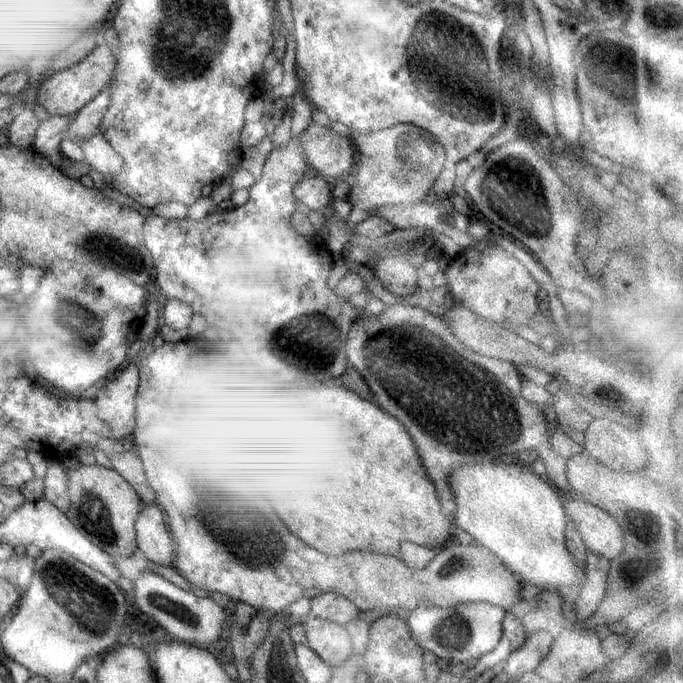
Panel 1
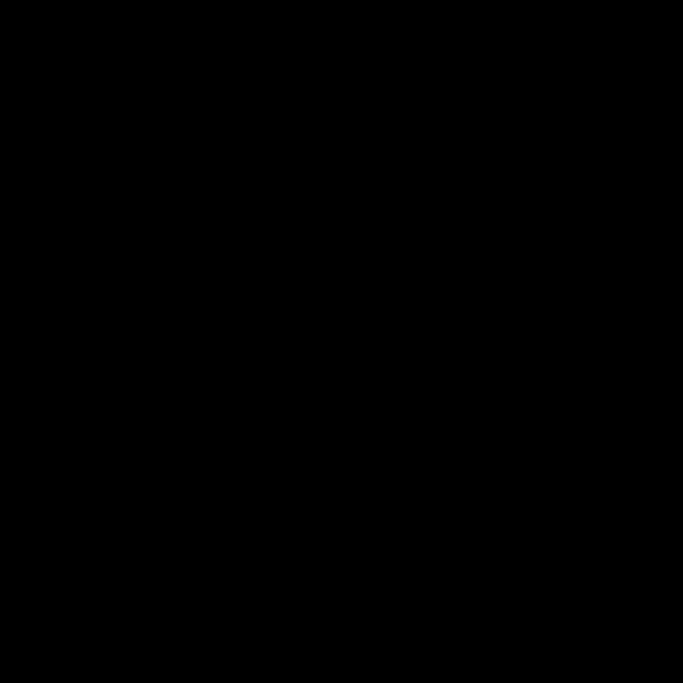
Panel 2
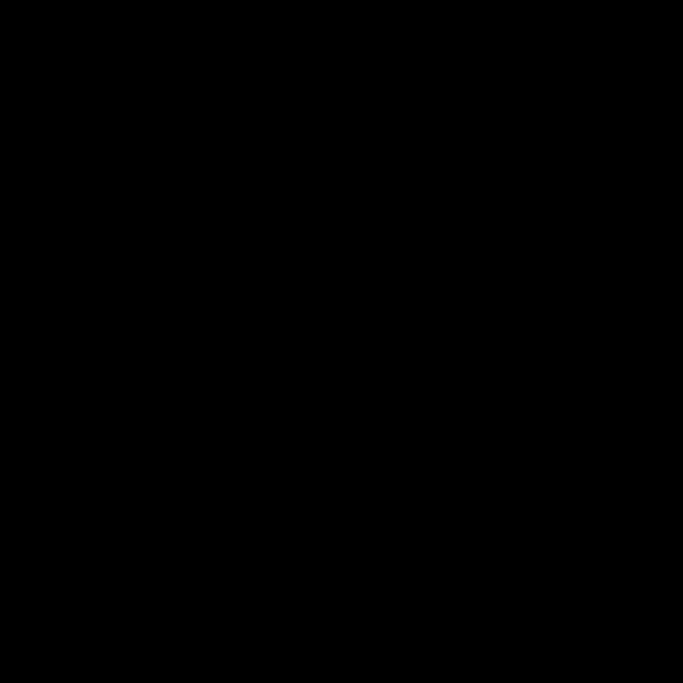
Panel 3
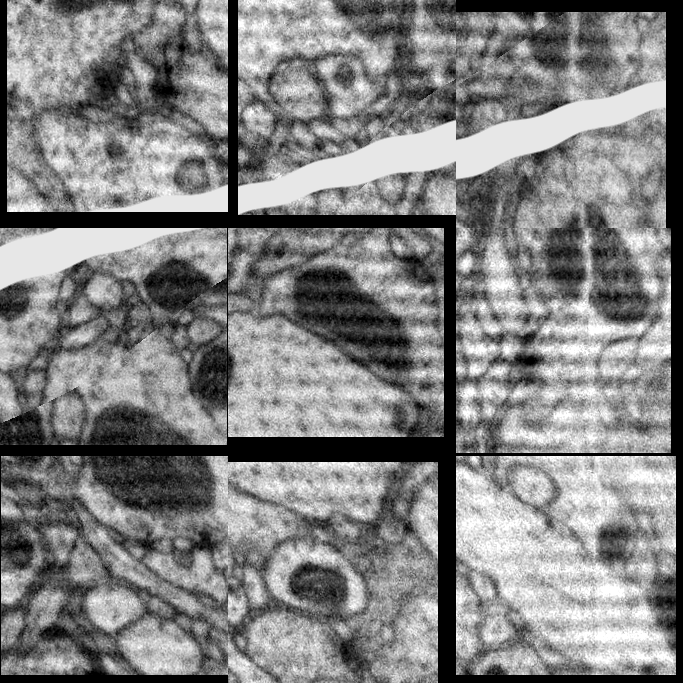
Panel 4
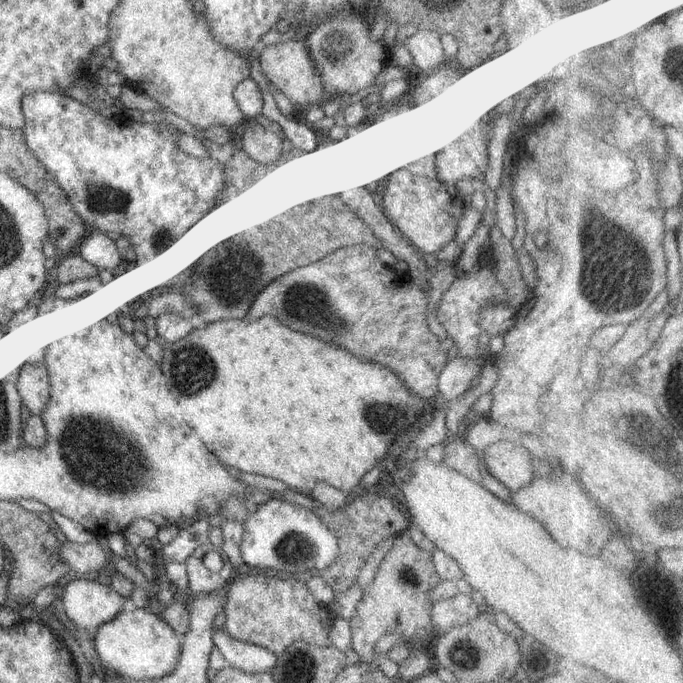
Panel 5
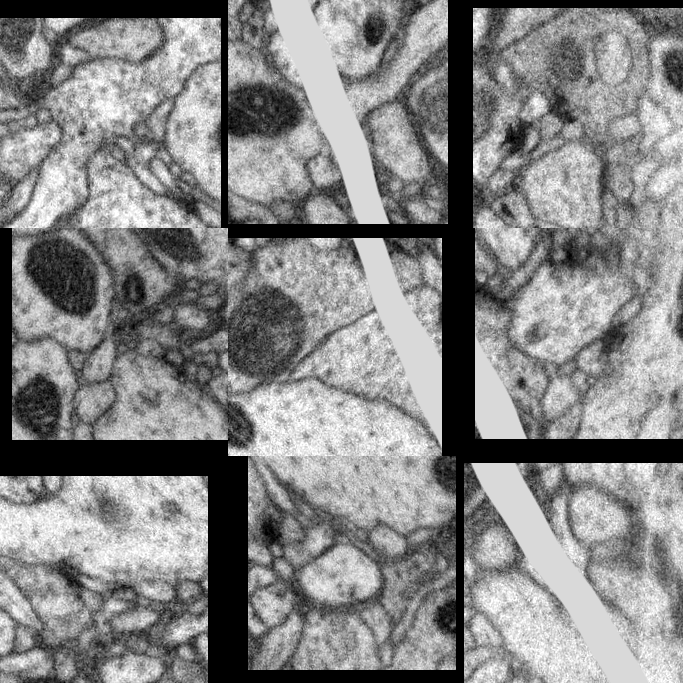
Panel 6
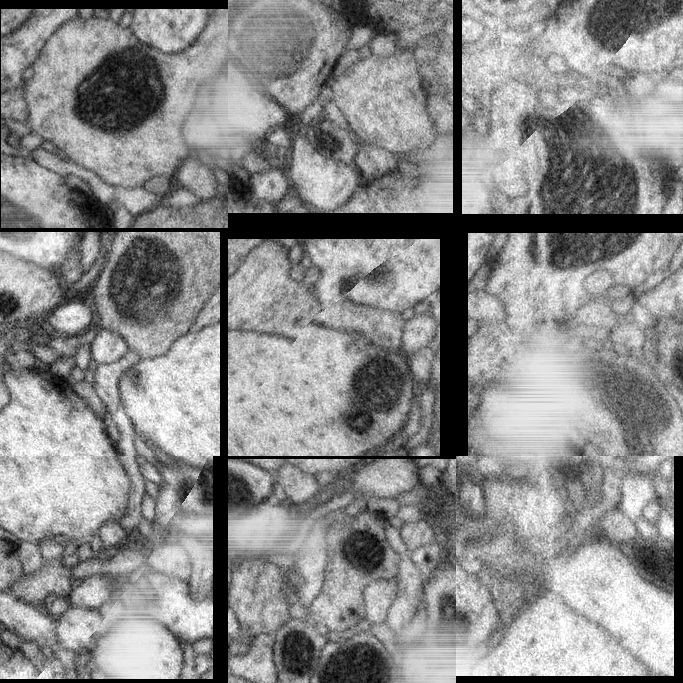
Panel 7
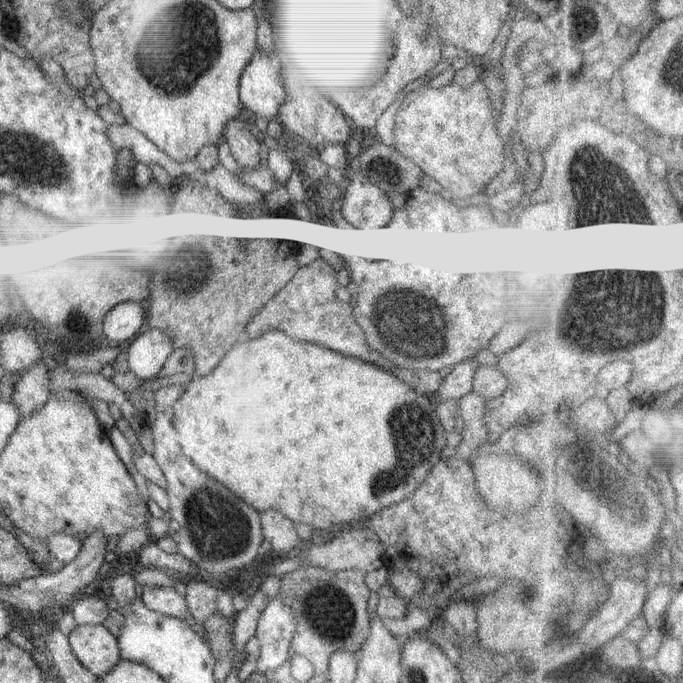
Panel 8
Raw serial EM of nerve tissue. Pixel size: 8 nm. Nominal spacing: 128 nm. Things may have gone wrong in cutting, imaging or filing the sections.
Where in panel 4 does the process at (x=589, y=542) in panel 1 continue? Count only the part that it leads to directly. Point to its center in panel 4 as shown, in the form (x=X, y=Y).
(x=530, y=486)

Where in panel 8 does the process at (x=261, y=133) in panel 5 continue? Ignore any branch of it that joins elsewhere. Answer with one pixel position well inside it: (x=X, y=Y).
(x=246, y=151)

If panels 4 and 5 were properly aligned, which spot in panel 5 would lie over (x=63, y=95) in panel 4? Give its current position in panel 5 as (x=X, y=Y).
(x=62, y=98)

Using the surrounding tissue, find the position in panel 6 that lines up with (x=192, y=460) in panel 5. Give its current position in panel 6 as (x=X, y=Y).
(x=264, y=496)

